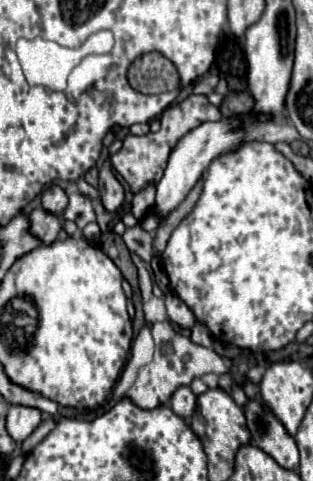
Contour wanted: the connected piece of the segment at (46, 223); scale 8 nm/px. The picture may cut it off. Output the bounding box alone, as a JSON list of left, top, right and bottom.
[28,208,62,246]

